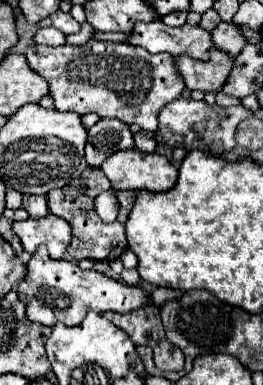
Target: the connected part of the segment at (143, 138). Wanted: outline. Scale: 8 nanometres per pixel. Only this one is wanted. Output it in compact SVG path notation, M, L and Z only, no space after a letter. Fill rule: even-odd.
M139 131L133 135L135 137L135 149L145 151L145 153L153 153L157 149L157 139L153 133L147 131Z

